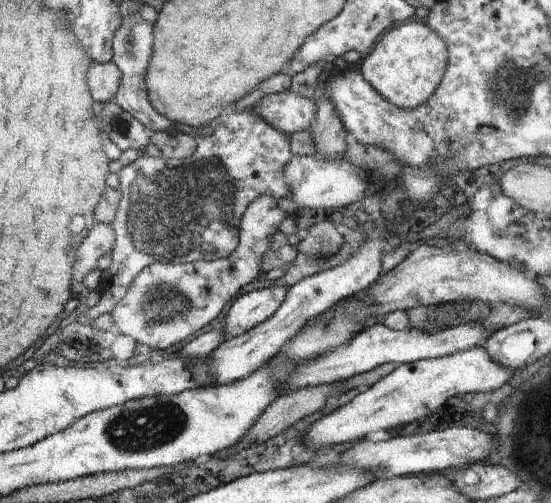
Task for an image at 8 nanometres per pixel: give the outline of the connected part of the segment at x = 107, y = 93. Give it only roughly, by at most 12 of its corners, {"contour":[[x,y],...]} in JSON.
{"contour":[[112,62],[93,63],[88,84],[94,101],[113,101],[122,80]]}

